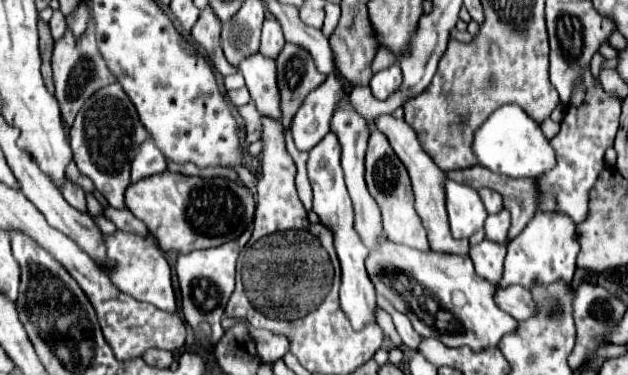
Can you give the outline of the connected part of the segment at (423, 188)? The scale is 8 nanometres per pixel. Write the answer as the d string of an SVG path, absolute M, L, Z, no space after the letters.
M381 115L373 121L373 129L381 131L393 151L397 153L397 157L403 161L403 165L409 171L411 183L413 183L413 191L415 191L415 209L421 215L423 227L427 231L427 239L431 241L431 249L437 253L449 253L449 255L461 255L467 257L469 255L469 241L467 239L455 239L449 233L449 223L447 223L447 211L445 211L445 191L443 191L443 181L445 181L445 173L433 163L433 159L423 151L417 133L403 121L403 119L395 119L391 115Z

